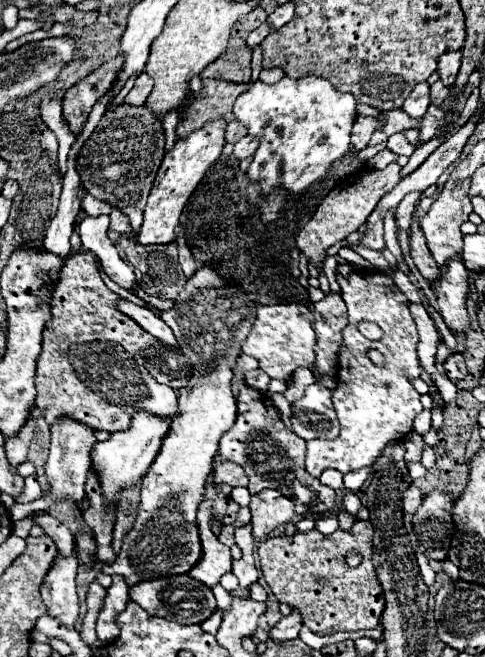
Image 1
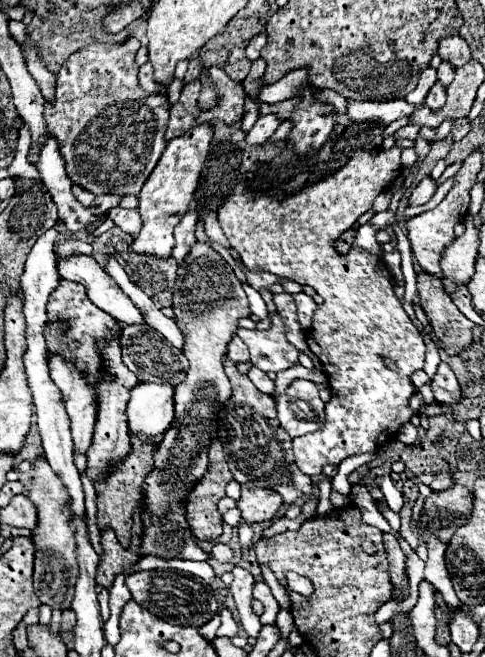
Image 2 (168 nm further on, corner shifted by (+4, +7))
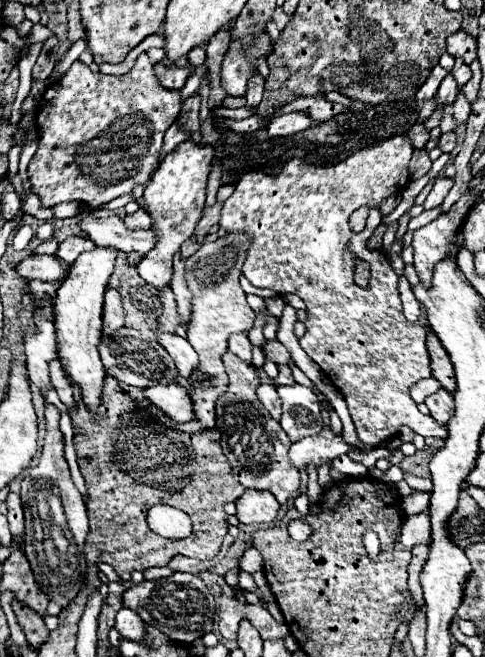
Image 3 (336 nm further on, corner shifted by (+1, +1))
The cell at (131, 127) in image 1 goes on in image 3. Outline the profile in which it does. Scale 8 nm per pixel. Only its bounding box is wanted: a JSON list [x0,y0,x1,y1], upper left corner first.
[27,53,181,209]

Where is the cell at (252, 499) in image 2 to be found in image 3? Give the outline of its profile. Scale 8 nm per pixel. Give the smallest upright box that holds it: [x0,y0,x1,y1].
[235,487,281,525]

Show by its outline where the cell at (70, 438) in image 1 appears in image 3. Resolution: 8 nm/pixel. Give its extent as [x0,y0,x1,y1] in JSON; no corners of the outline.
[53,247,117,411]

